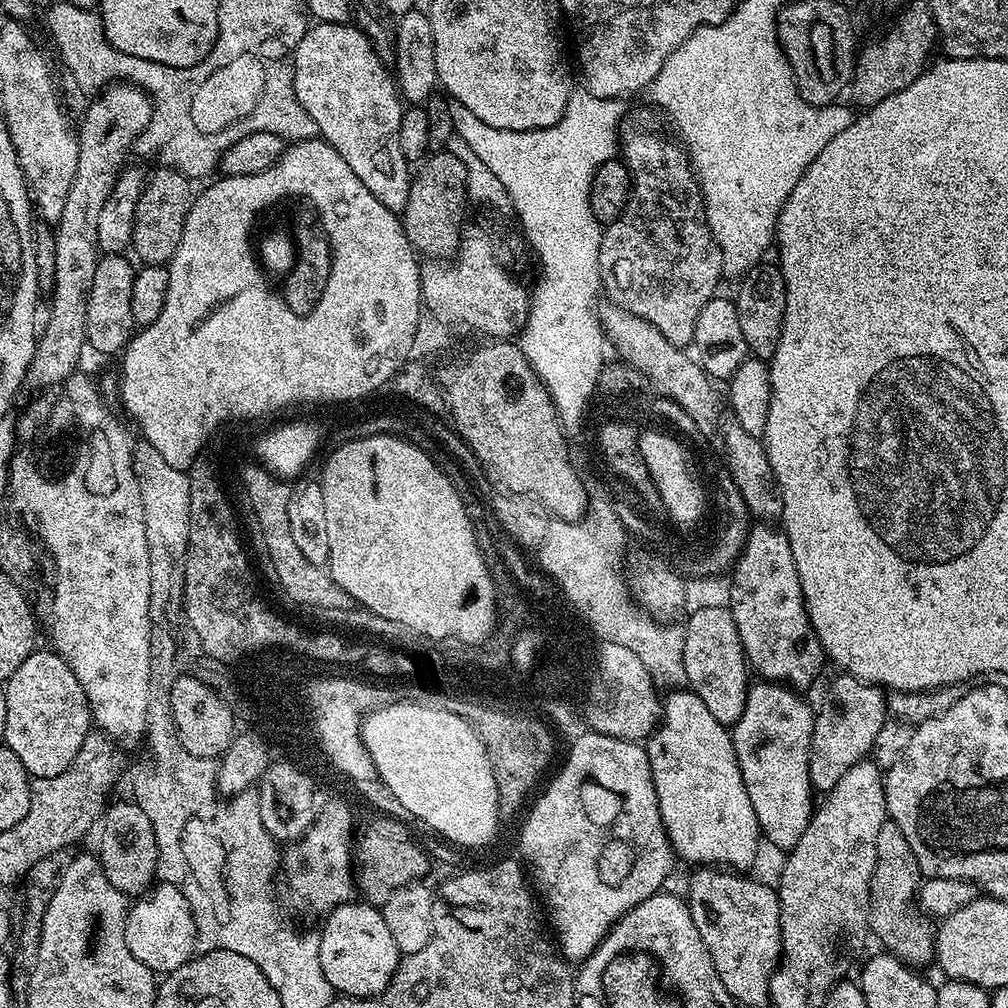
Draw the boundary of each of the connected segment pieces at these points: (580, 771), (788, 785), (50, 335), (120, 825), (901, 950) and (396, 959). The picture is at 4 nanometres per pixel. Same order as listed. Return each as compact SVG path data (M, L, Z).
M585 731L583 736L578 738L573 748L569 752L571 764L555 773L556 784L547 796L545 811L540 812L538 817L530 825L529 832L524 832L524 848L527 848L528 857L531 857L532 864L535 865L536 876L539 877L540 884L543 885L543 894L548 897L548 904L551 904L552 916L555 916L556 933L554 933L555 943L565 960L569 962L583 962L588 955L604 941L604 937L609 935L612 927L623 918L627 912L634 910L646 898L657 895L664 884L664 879L668 876L668 871L672 868L674 853L672 844L668 841L668 835L664 829L664 823L660 817L660 807L658 806L658 794L654 790L652 781L652 767L648 761L648 750L643 743L635 740L619 740L610 738L601 732Z
M753 683L748 689L746 710L742 710L742 718L738 718L738 722L730 728L732 745L736 751L738 766L742 770L742 782L746 786L746 794L750 794L750 806L754 806L763 839L767 843L769 840L776 848L784 848L783 850L791 850L795 846L814 815L814 789L808 769L814 708L800 696L803 695L799 691L782 684Z
M113 83L104 88L93 99L92 105L84 112L84 121L78 124L78 170L74 174L74 182L70 182L70 194L66 198L66 206L62 210L60 223L55 225L56 249L54 250L54 286L50 293L52 309L48 312L48 321L43 321L36 349L24 376L24 388L36 394L39 388L52 388L63 385L69 376L77 371L76 363L80 355L86 352L86 302L90 294L90 285L94 283L94 270L101 258L98 248L98 214L102 214L102 206L106 206L106 198L110 198L110 190L116 185L116 178L125 167L124 159L128 156L128 148L135 145L136 140L145 130L151 120L152 101L141 88L130 83Z
M112 802L107 805L102 817L103 824L98 859L106 878L110 878L110 886L114 886L114 890L118 890L126 898L144 896L157 879L158 846L150 818L146 818L144 811L134 802L128 804Z
M891 822L878 830L878 846L874 874L870 886L870 906L868 923L873 937L880 939L880 944L889 956L897 956L909 968L924 970L936 959L936 928L933 921L920 910L918 893L922 883L922 873L906 834L898 830Z
M367 902L340 904L327 913L320 934L322 974L330 982L333 993L341 996L380 996L392 980L400 964L401 952L384 921L383 911Z

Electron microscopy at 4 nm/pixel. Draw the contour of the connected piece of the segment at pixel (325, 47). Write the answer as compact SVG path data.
M317 23L315 26L309 27L305 32L302 42L298 42L295 50L296 57L296 73L294 74L294 90L298 94L298 102L302 102L302 106L306 110L306 114L310 114L310 118L316 124L316 131L330 146L334 146L334 150L338 150L338 154L342 154L342 158L346 158L346 166L350 166L350 170L354 170L354 174L358 174L358 179L362 182L362 186L366 186L366 190L370 190L370 194L374 194L374 198L378 198L378 202L382 202L382 206L386 206L390 211L397 214L403 213L407 204L408 188L410 181L409 161L405 160L402 150L398 150L398 122L400 121L400 113L402 111L402 97L398 91L397 85L394 83L393 77L386 69L385 61L381 60L379 55L374 51L371 41L363 31L347 32L347 27L338 24L322 24Z

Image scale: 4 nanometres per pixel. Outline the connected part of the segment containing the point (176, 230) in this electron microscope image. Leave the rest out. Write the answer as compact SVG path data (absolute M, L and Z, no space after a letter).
M157 167L157 172L147 177L142 194L138 198L138 210L134 214L134 234L131 251L136 252L135 259L141 265L167 265L172 255L178 250L178 242L182 242L182 230L186 226L186 218L192 209L194 191L189 177L177 168Z

